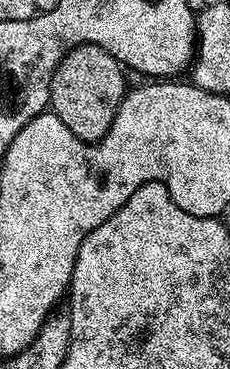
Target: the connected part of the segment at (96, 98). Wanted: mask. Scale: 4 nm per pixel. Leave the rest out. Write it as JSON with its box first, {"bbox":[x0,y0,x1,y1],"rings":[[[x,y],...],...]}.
{"bbox":[48,43,125,143],"rings":[[[93,43],[72,47],[64,54],[48,86],[48,102],[51,114],[57,115],[84,143],[95,143],[110,129],[118,113],[118,105],[124,100],[125,68],[106,49]]]}

